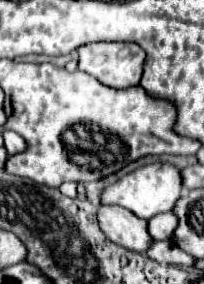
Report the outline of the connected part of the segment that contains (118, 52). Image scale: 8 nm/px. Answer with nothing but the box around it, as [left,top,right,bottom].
[78,42,144,88]

